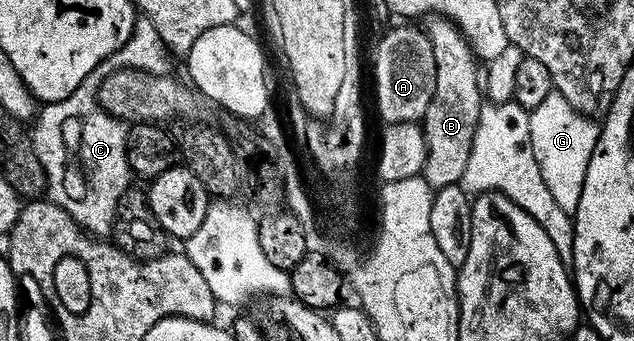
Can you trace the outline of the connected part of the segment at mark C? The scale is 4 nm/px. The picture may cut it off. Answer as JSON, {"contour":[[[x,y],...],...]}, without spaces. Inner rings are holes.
{"contour":[[[91,76],[66,99],[44,104],[30,135],[35,154],[46,170],[49,200],[62,206],[86,232],[106,238],[112,232],[118,199],[132,182],[128,162],[130,136],[127,125],[101,107],[97,94],[98,82]]]}

